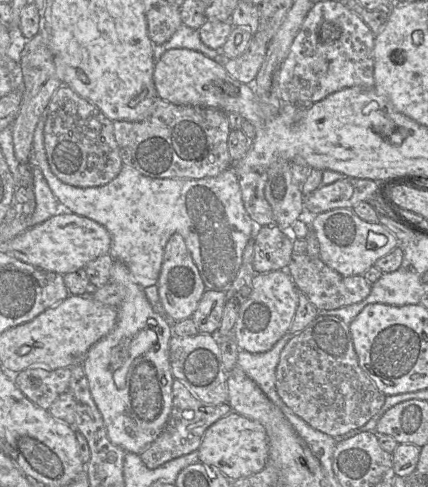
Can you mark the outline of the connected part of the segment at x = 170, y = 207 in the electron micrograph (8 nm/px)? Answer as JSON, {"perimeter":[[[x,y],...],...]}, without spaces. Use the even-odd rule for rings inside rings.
{"perimeter":[[[47,108],[36,125],[31,164],[38,165],[64,211],[90,218],[108,230],[111,235],[108,254],[127,266],[158,314],[167,318],[156,283],[165,246],[174,233],[184,238],[206,289],[226,292],[230,288],[242,264],[243,251],[257,228],[244,207],[232,166],[214,177],[190,179],[153,178],[123,164],[118,176],[105,185],[76,187],[62,182],[50,169],[44,145],[46,120]]]}

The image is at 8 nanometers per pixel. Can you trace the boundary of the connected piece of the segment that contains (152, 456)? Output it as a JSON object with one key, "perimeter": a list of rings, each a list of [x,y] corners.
{"perimeter":[[[174,378],[169,418],[158,437],[139,454],[140,458],[149,469],[155,469],[172,459],[197,451],[206,430],[231,411],[228,403],[209,405],[202,402],[180,380]]]}

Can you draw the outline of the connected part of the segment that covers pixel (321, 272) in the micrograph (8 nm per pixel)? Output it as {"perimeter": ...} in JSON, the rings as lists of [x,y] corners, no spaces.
{"perimeter":[[[294,253],[286,271],[291,276],[298,292],[306,295],[318,310],[333,310],[363,301],[371,293],[372,285],[363,275],[343,276],[328,267],[320,258]]]}

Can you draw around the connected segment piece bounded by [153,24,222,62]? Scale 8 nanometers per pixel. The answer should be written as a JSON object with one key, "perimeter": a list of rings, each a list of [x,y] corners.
{"perimeter":[[[182,24],[172,35],[172,37],[163,44],[153,46],[153,57],[155,62],[159,61],[165,52],[171,49],[189,49],[200,52],[208,58],[222,62],[222,55],[219,50],[207,47],[199,36],[198,30],[189,28]]]}

